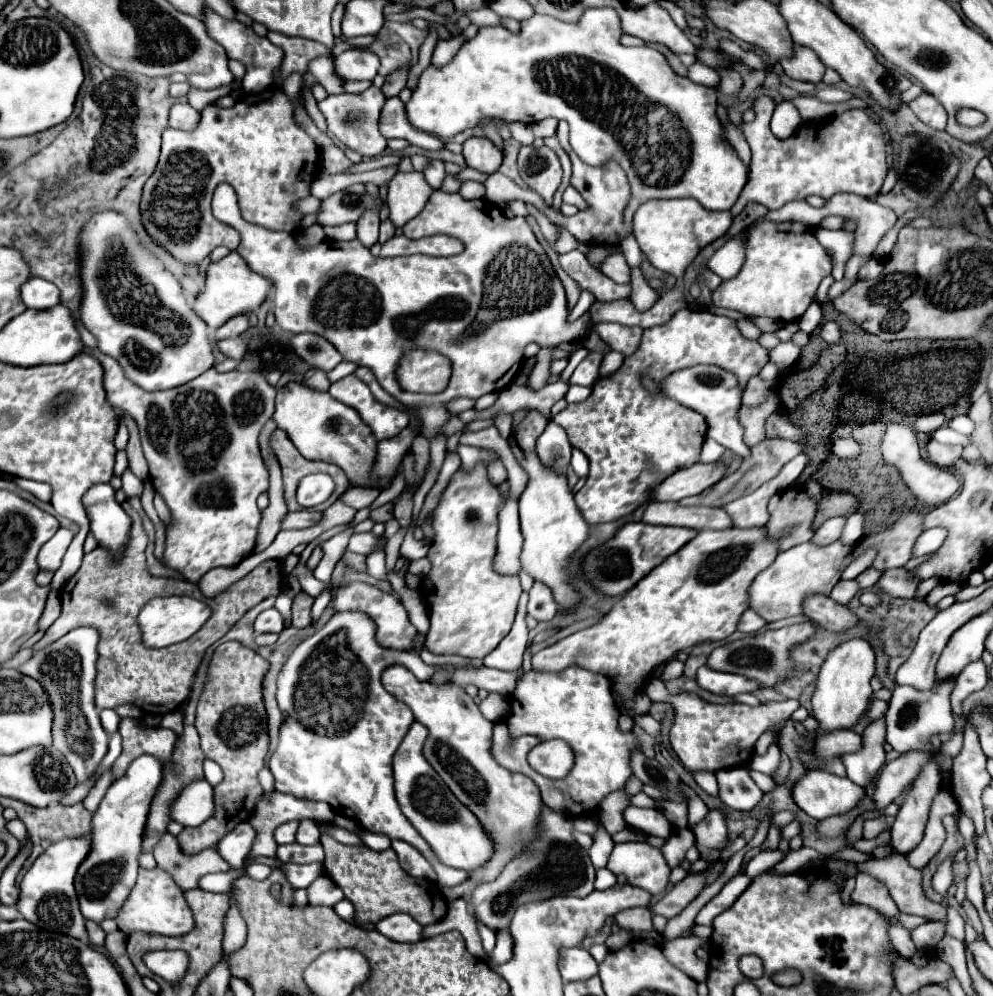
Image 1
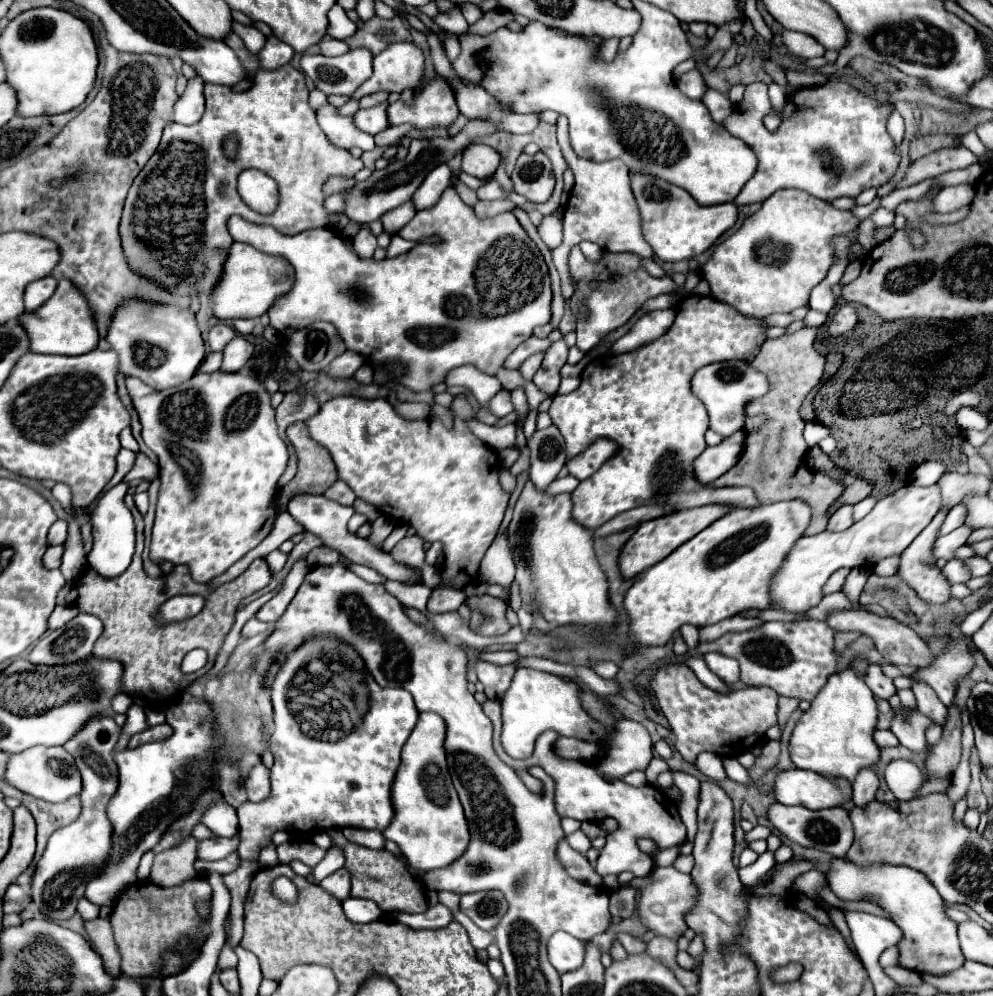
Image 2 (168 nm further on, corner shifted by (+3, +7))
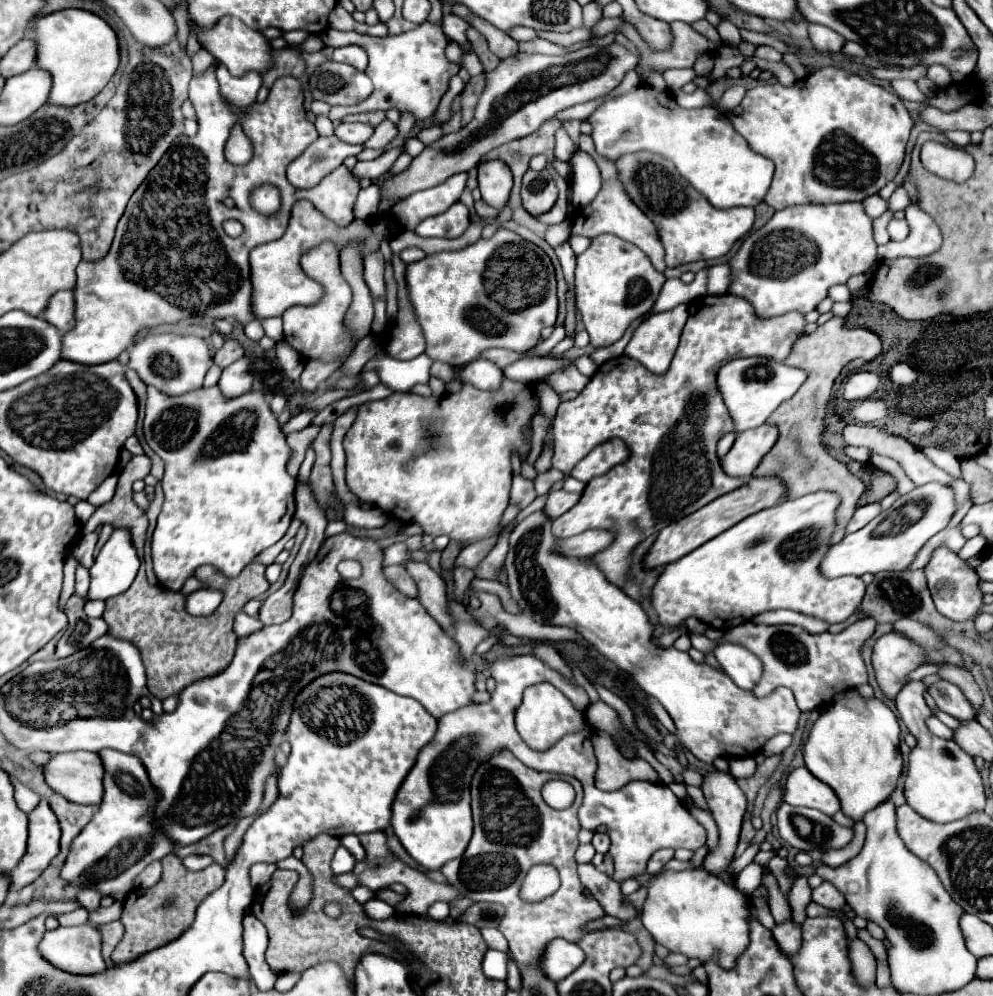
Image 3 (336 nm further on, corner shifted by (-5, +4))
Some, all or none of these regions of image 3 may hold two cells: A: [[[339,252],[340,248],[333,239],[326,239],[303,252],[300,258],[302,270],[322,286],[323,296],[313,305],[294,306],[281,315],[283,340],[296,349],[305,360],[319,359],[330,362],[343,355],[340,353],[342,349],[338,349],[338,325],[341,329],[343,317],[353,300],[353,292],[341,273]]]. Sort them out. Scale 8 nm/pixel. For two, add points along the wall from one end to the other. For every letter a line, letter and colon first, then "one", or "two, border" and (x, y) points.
A: one

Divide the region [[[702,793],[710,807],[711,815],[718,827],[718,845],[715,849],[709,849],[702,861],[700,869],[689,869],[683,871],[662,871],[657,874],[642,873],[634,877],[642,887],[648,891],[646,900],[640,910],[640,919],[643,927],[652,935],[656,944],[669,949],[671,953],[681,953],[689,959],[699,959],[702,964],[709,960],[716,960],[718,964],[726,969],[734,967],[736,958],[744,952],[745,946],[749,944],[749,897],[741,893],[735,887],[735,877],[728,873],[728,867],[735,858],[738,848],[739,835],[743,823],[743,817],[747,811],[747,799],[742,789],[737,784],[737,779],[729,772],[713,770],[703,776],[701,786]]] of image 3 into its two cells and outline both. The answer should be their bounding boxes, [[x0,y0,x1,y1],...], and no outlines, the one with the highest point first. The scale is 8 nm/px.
[[701,770,747,886],[634,868,749,969]]

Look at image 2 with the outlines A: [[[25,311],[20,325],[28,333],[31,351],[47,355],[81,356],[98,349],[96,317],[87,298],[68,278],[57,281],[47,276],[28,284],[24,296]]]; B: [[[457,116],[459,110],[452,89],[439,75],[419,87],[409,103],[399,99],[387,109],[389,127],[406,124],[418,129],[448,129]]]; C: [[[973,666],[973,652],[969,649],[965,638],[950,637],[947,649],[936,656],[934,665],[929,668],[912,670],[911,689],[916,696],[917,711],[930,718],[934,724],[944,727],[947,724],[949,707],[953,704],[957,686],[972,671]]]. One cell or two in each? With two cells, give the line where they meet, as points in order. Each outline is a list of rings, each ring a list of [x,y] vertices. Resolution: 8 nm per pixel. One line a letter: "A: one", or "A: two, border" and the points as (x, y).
A: two, border (58, 281), (53, 293), (43, 304), (34, 311), (26, 312)
B: one
C: two, border (912, 678), (925, 683), (948, 707)

